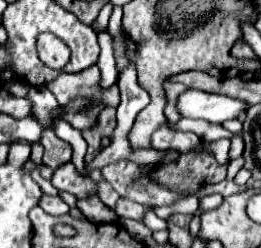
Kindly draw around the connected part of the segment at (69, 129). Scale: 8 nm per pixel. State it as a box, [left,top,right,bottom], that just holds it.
[51,118,87,168]

